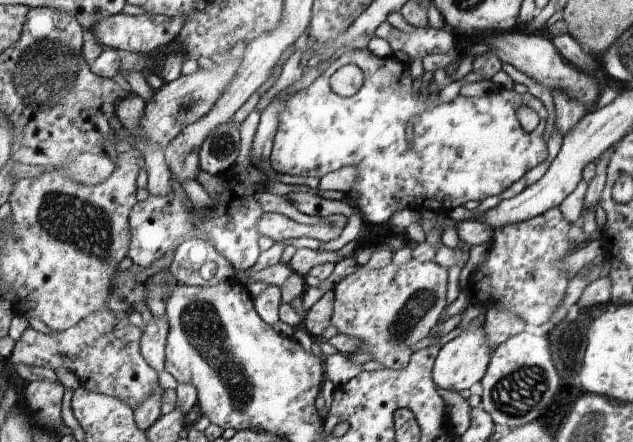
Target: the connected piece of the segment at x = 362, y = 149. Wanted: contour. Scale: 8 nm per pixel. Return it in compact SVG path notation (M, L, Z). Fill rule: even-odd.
M368 48L346 51L344 54L340 55L339 58L336 58L336 60L334 60L334 62L332 62L332 64L330 64L314 82L312 82L312 84L309 84L302 90L289 94L285 98L285 106L279 114L279 123L273 140L273 149L271 150L271 157L268 160L272 166L272 170L276 173L281 172L299 174L300 176L316 176L321 179L325 174L333 173L335 170L342 169L346 165L357 166L359 172L359 183L357 184L357 190L355 191L357 196L356 200L351 198L351 201L363 216L365 223L372 224L390 221L398 208L408 208L410 211L419 212L422 210L430 210L437 214L448 215L453 208L464 205L468 200L472 200L472 202L474 202L474 200L482 201L484 198L488 198L488 196L498 196L509 186L512 186L514 182L520 180L528 170L534 168L537 164L540 164L542 160L546 160L548 150L546 150L546 142L544 142L544 126L546 126L548 111L546 111L544 104L542 104L537 97L530 95L529 92L524 93L524 104L535 110L540 119L536 129L532 132L525 132L516 117L516 109L522 106L522 93L499 88L498 90L490 91L487 96L484 95L478 98L465 97L464 95L459 94L453 101L446 104L440 102L438 94L438 103L429 105L428 102L431 94L434 92L434 88L433 90L429 88L430 83L428 81L426 81L426 85L426 89L421 89L418 93L414 92L414 88L412 88L412 86L414 86L414 81L411 78L410 70L406 64L397 58L377 57L375 54L372 54ZM347 64L355 64L363 70L363 83L356 94L349 97L341 97L330 88L329 80L336 70ZM425 90L429 92L429 95L425 102L420 102L418 98ZM408 122L412 124L412 138L410 138L410 140L406 140L406 124L408 124Z

